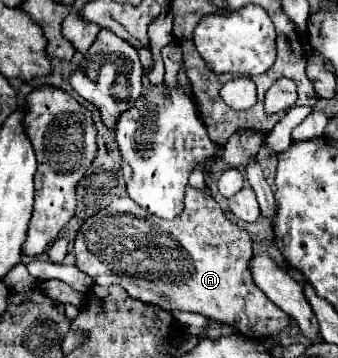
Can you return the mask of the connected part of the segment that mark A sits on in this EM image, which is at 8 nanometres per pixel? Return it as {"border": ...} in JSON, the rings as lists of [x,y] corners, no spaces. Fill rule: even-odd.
{"border":[[[187,187],[185,191],[185,209],[177,219],[167,221],[155,215],[149,215],[129,197],[117,197],[97,215],[89,217],[77,231],[75,245],[75,265],[87,273],[97,285],[121,285],[133,299],[141,299],[153,305],[161,305],[169,311],[191,311],[211,317],[219,323],[237,323],[243,335],[261,339],[271,331],[287,327],[289,315],[283,313],[271,299],[255,285],[249,261],[253,257],[251,237],[247,231],[231,223],[219,203],[211,197],[205,197],[201,191]]]}

